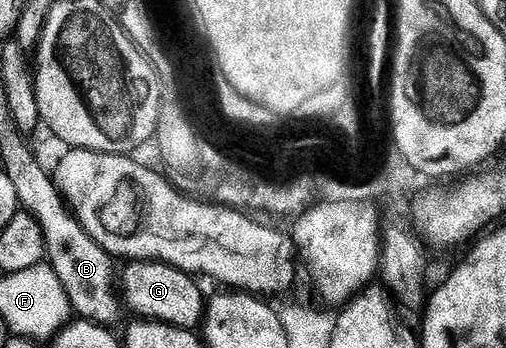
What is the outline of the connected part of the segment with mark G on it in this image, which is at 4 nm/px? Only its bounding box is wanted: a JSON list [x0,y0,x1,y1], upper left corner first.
[121,261,205,330]

